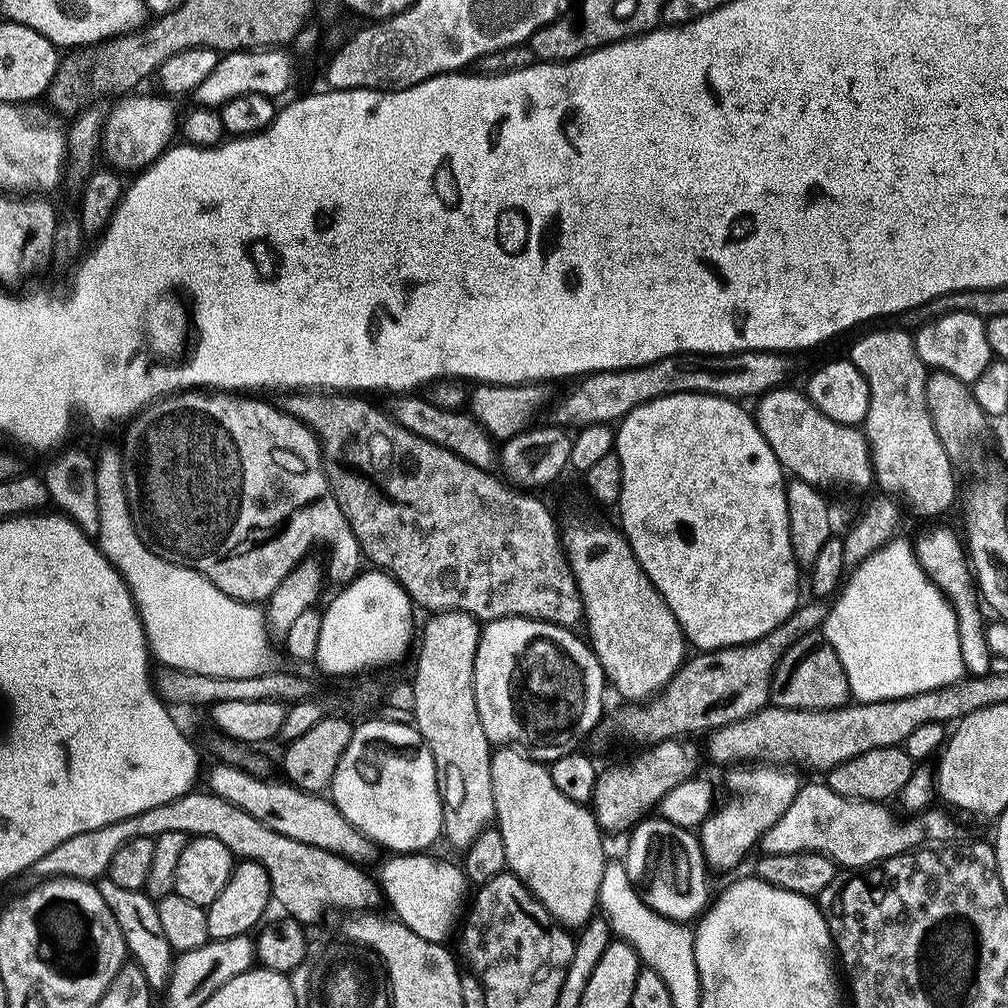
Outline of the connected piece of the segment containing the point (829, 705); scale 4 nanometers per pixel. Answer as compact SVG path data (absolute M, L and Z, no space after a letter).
M820 632L804 636L791 647L771 684L771 705L780 709L830 712L848 706L851 698L849 676L832 644Z

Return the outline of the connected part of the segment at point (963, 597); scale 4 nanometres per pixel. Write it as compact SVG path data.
M938 528L915 541L916 557L932 583L939 586L955 610L959 624L959 641L965 671L973 678L985 678L992 673L992 654L987 640L987 625L979 593L974 589L974 574L963 539L948 528Z

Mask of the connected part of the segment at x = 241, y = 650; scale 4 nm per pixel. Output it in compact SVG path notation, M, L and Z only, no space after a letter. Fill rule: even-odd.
M119 451L104 452L99 454L96 460L96 474L98 484L98 496L94 501L94 508L100 511L100 536L98 535L98 547L103 550L104 556L111 564L115 566L124 577L124 581L128 584L133 598L136 599L136 607L140 609L140 620L144 624L144 633L148 636L148 647L155 659L159 661L163 667L177 668L183 672L193 672L194 674L202 674L210 678L254 678L261 675L265 671L264 663L268 660L268 636L270 637L270 625L268 617L263 607L255 604L243 604L234 598L230 598L226 594L222 594L222 590L218 590L218 586L214 586L214 582L210 582L200 572L196 572L192 568L185 568L183 564L171 564L168 560L163 560L157 552L152 551L144 539L138 534L136 523L132 517L132 511L128 505L128 492L124 488L124 457Z

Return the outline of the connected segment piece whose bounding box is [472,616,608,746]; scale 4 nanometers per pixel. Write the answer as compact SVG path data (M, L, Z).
M521 616L493 620L483 625L478 646L478 658L474 666L475 682L472 689L478 702L478 718L482 718L482 730L486 730L486 738L494 746L512 746L516 739L523 734L520 716L516 713L516 700L512 697L512 679L516 676L516 667L520 664L520 655L532 647L532 636L549 636L564 640L569 651L580 660L584 672L588 672L588 680L600 680L600 702L606 706L608 702L608 683L604 667L591 645L571 629L557 624L542 623Z

